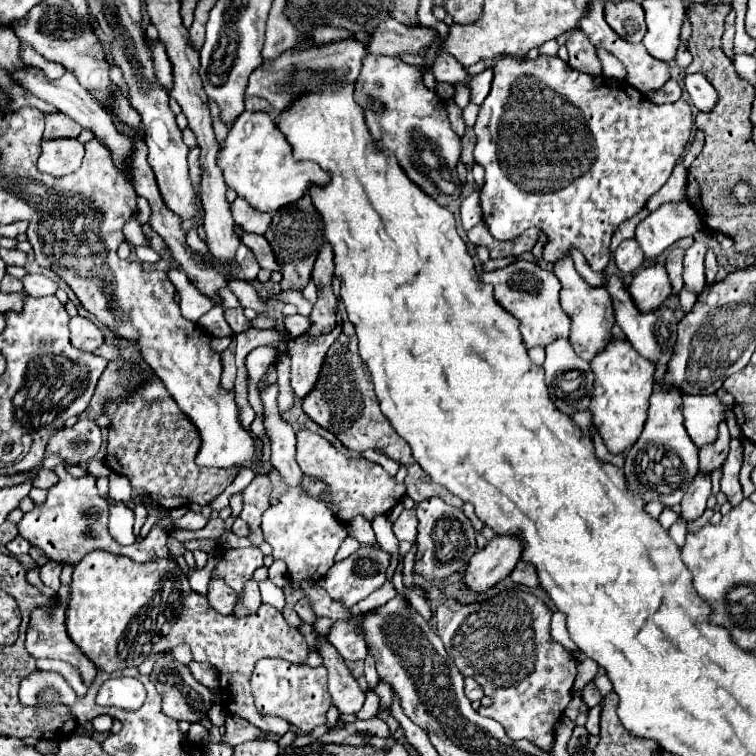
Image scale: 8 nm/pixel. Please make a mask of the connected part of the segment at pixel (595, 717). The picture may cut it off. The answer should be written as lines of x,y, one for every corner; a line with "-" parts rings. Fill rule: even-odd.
596,705
596,707
592,707
590,713
588,713
586,729
588,729
588,733
592,733
592,735
598,735
598,731
600,731
600,711
602,711
602,707

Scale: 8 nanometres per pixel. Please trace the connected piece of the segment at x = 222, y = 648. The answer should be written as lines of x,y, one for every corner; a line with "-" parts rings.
106,551
88,553
76,565
70,587
72,587
72,595
66,609
66,631
68,637
80,647
80,651
96,665
96,669
106,673
116,673
126,667
138,667
150,655
156,655
160,651
172,651
176,645
188,643
192,647
192,655
196,661
208,661
220,671
220,693
222,693
222,707
226,709
226,713
248,719
262,731
270,731
276,735
284,735
290,729
290,723
286,723
280,717
260,715
254,707
254,697
250,691
250,675
258,659
278,657
288,663
304,665
310,651
304,641
304,635
296,627
288,625
282,613
276,611
274,607
260,605
260,611
252,615
238,617
238,619
234,615
224,617
208,605
206,595
198,595
190,589
188,577
182,575
174,559
136,563
132,559
118,557

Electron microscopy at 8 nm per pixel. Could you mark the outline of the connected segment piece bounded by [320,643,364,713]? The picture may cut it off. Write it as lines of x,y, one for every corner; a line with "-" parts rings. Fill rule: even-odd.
322,643
320,655
324,657
324,667
328,669
328,691
340,713
356,713
364,705
364,693
360,691
356,679
348,671
344,659
336,653
330,643

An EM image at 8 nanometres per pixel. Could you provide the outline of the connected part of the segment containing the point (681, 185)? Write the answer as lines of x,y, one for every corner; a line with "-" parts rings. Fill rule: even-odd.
678,163
670,175
670,179
666,181
666,185
654,193
648,199
648,211
656,211
656,207
660,207
662,203
670,203
670,201
686,201
686,185
688,185
688,173
684,169
682,163

